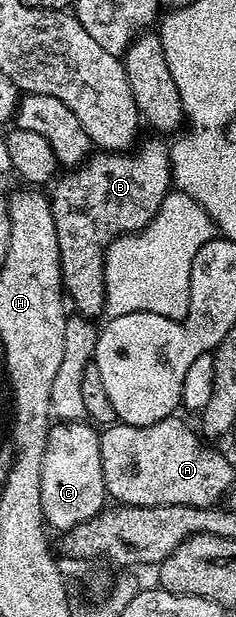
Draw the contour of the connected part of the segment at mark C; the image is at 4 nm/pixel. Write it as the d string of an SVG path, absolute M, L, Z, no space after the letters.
M81 420L52 423L47 431L45 458L41 462L41 510L48 529L56 533L68 532L73 526L81 526L89 518L103 511L108 503L105 474L101 474L101 446L99 432L90 423Z

